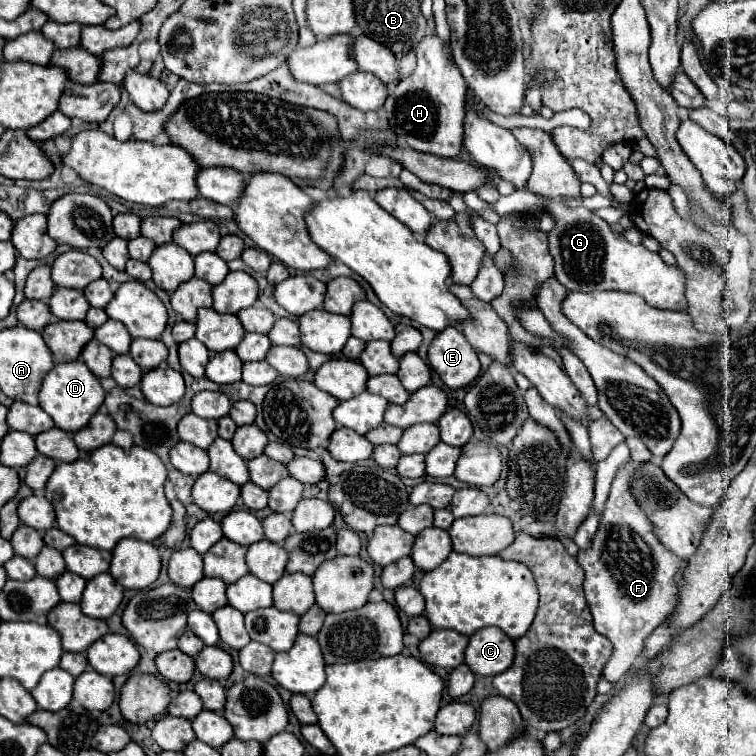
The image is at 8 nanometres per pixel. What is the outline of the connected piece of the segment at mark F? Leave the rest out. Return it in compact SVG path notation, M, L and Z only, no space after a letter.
M625 464L611 484L605 512L589 550L579 550L577 560L585 570L585 598L593 614L595 630L613 644L613 654L603 668L603 678L617 684L633 666L643 650L645 638L665 622L677 606L679 582L685 560L669 554L657 542L645 514L641 514L635 498L629 494L629 480L635 464Z

